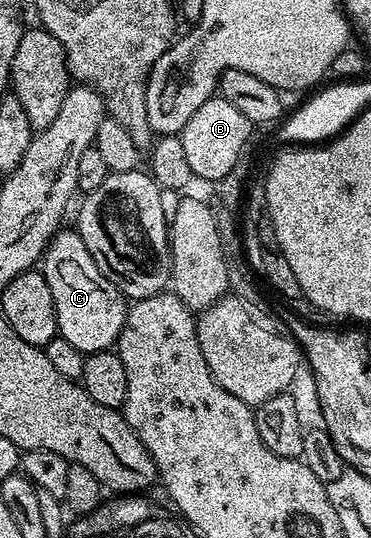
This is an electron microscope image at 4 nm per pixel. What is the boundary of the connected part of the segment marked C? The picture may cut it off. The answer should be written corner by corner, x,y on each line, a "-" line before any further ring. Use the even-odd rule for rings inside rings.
78,230
56,232
41,257
41,271
53,294
58,335
85,354
114,349
125,326
129,304
117,286
99,273

